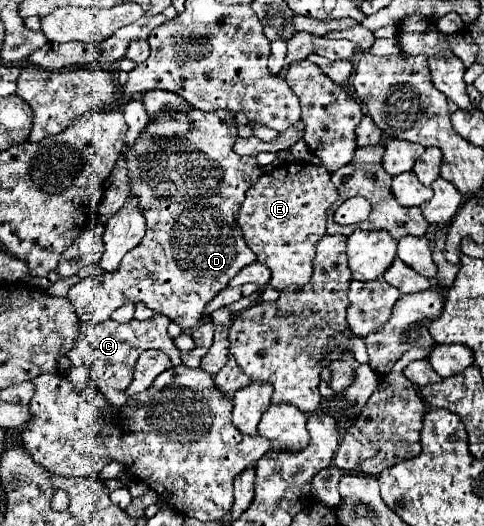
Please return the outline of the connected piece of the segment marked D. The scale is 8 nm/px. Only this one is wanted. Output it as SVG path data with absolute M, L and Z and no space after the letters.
M197 108L187 110L187 118L191 118L191 130L181 136L169 136L157 140L157 136L141 134L133 146L123 150L129 176L129 196L139 200L139 208L145 214L147 232L139 246L135 246L119 266L117 272L101 274L97 278L85 278L75 284L67 298L75 306L75 314L79 322L105 322L109 314L123 304L143 302L147 308L157 314L167 316L171 322L177 322L181 328L193 328L201 320L201 312L227 284L229 280L247 264L255 262L257 256L245 244L241 236L241 228L237 224L239 208L245 200L245 192L257 182L263 174L257 166L255 158L237 156L233 152L233 142L237 138L237 124L229 110L213 110L203 112Z

